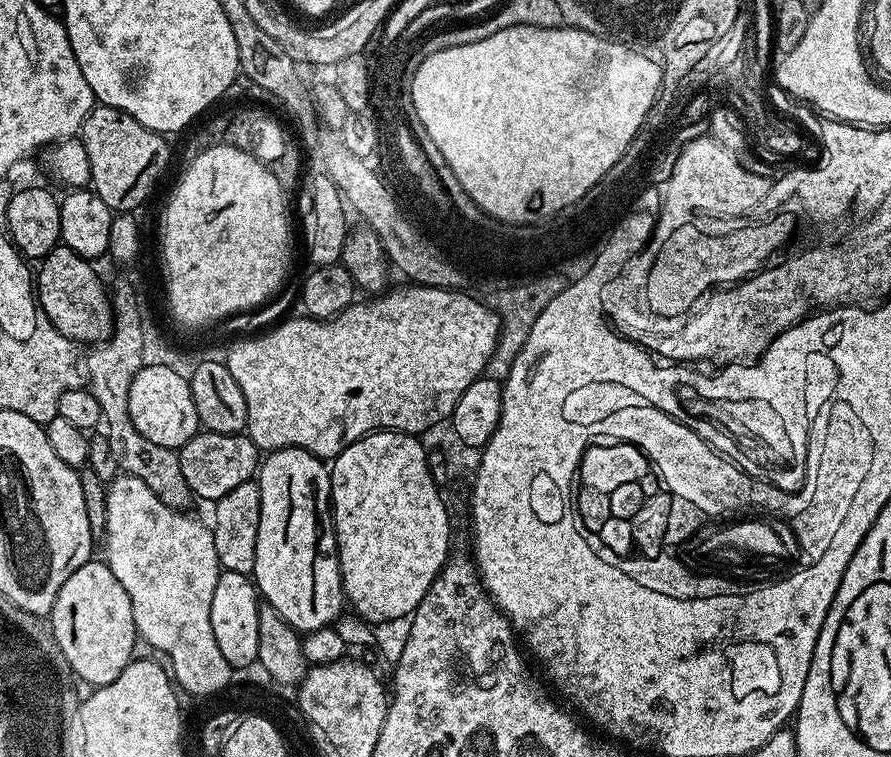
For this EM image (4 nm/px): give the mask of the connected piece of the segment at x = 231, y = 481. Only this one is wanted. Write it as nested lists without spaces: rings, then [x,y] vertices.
[[[207,430],[197,431],[191,440],[179,449],[182,474],[190,486],[193,497],[209,502],[221,500],[234,486],[253,479],[257,475],[262,459],[261,449],[247,434],[218,434]]]

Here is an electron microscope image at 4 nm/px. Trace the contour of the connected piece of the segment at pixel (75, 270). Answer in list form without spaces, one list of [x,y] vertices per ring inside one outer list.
[[[57,246],[51,254],[39,261],[38,271],[34,276],[36,299],[46,318],[50,318],[53,329],[57,333],[60,331],[65,341],[75,342],[77,345],[95,346],[112,335],[114,313],[110,292],[109,289],[104,289],[99,274],[92,268],[95,267],[74,254],[74,250]]]

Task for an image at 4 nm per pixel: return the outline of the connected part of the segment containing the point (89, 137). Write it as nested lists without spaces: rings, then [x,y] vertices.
[[[103,106],[93,107],[92,113],[84,119],[82,129],[82,139],[86,146],[86,154],[90,162],[91,191],[95,192],[106,206],[116,214],[128,214],[136,208],[152,191],[156,188],[156,183],[160,180],[160,175],[168,168],[168,144],[161,133],[150,130],[142,126],[130,114],[126,114],[117,108],[105,108]]]

